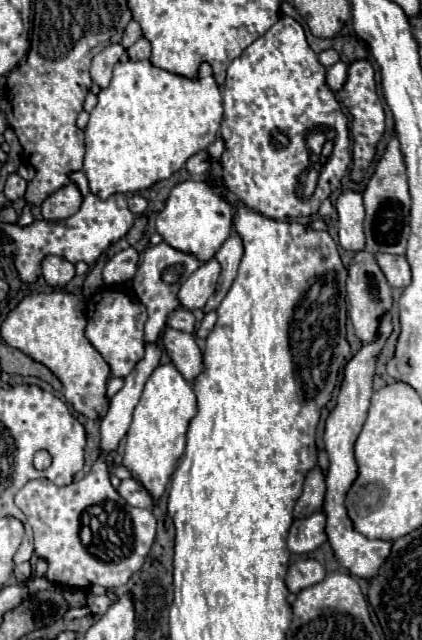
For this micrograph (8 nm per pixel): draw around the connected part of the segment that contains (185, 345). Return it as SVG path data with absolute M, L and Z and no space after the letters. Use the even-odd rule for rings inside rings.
M166 328L162 332L162 344L172 360L172 364L178 368L178 372L188 380L194 382L194 378L202 372L202 352L196 346L194 334L178 332L174 328Z

